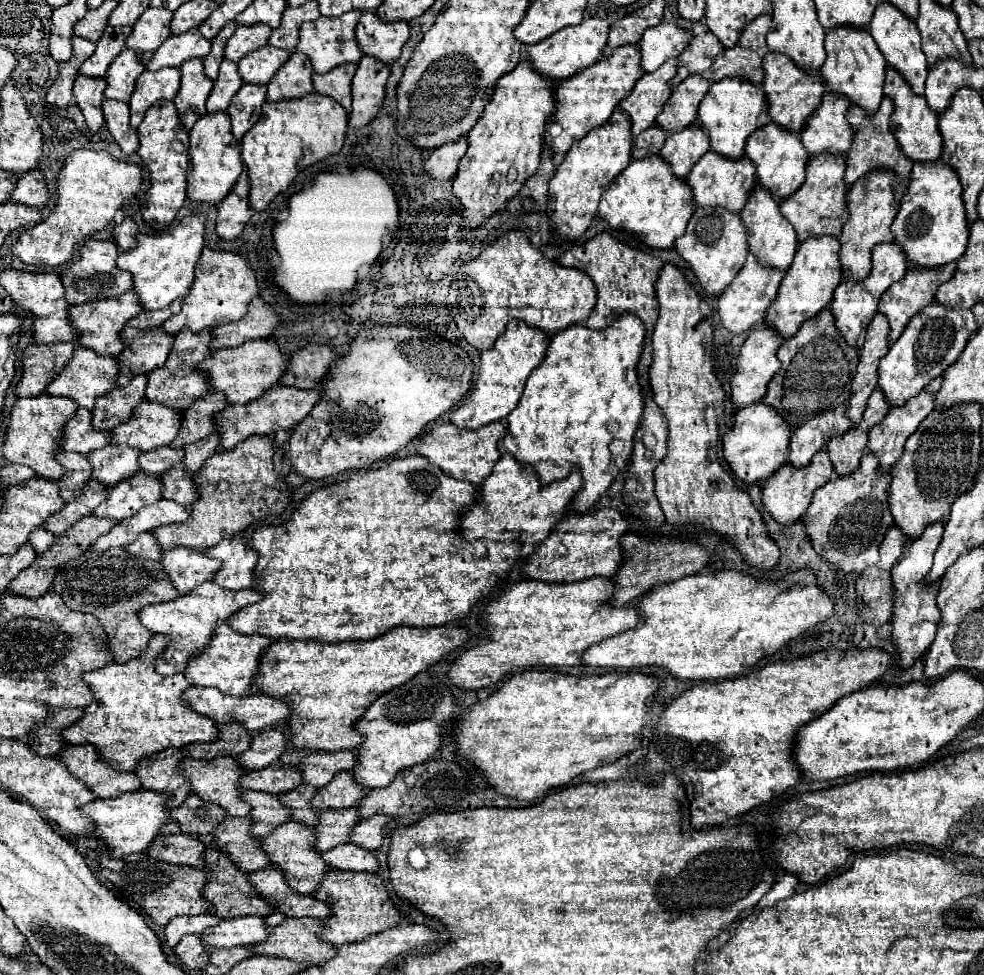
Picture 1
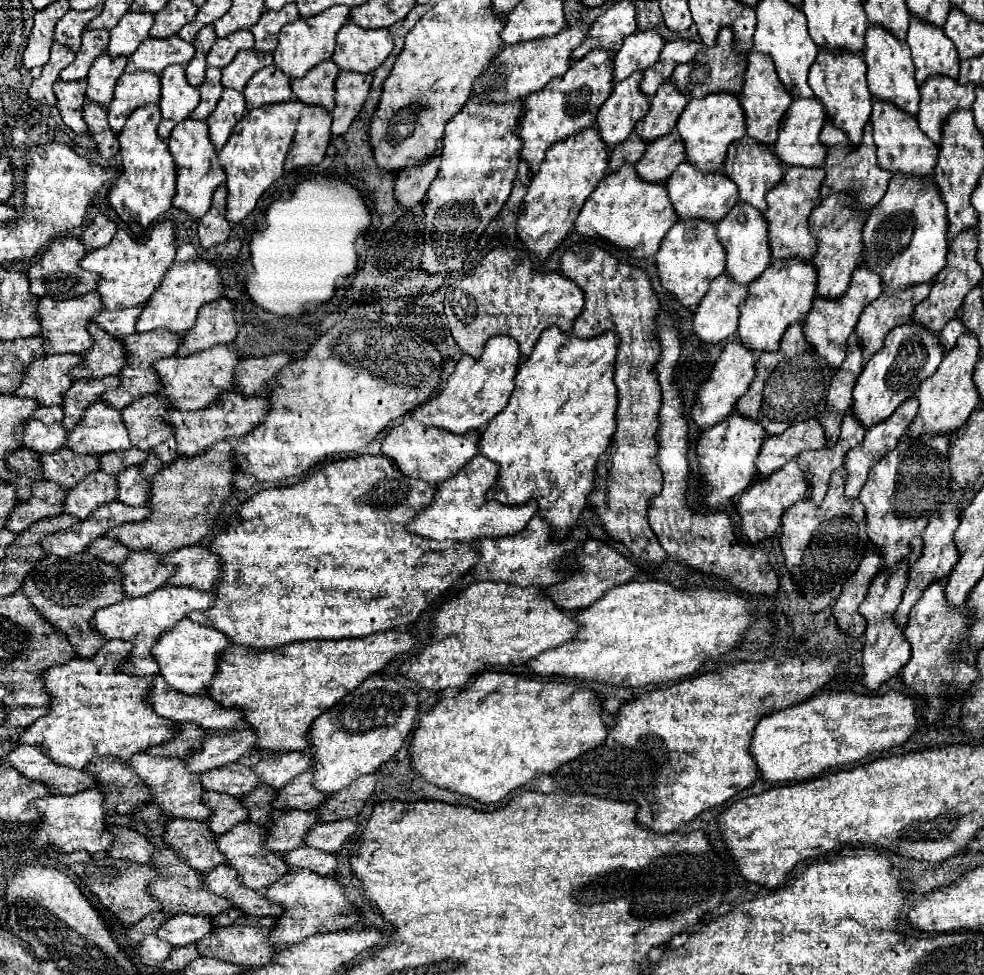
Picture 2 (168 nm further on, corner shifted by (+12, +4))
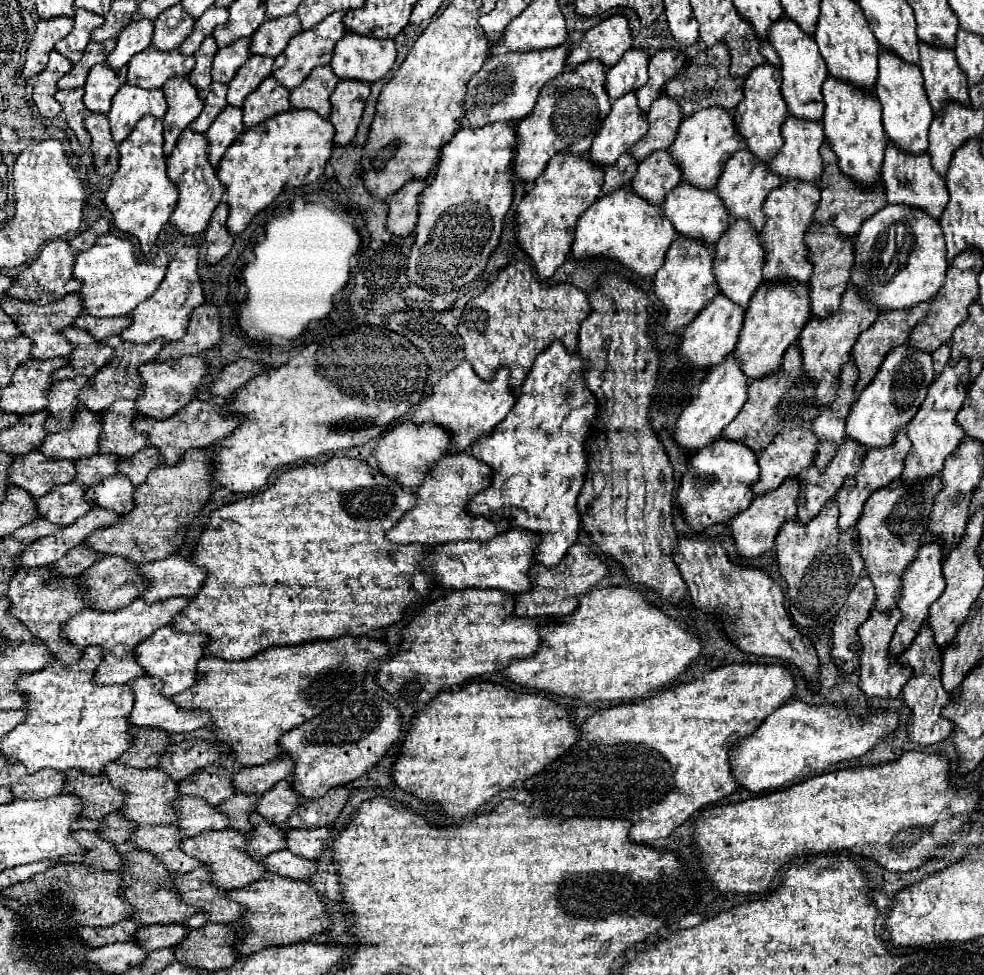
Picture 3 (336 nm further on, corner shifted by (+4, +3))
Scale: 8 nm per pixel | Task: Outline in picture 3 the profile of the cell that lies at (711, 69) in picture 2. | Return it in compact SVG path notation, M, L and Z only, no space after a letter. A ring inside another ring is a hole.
M720 42L704 50L696 58L688 60L684 64L684 70L680 70L666 84L664 92L680 104L684 116L690 116L708 106L722 106L726 110L734 110L740 104L740 98L744 96L742 88L744 88L744 78L736 78L730 74L730 50L724 42Z

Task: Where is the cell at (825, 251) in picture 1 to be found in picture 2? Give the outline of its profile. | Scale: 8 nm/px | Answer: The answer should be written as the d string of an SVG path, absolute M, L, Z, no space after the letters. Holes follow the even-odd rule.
M772 261L772 265L748 285L748 297L740 307L738 339L752 351L776 351L784 331L792 323L804 323L816 297L816 269L804 261Z

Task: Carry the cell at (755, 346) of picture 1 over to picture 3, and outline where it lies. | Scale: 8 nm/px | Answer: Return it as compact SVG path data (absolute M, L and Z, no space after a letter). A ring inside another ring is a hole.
M730 354L728 358L724 358L720 366L712 366L712 370L708 372L706 380L700 386L698 396L692 398L692 402L680 414L674 428L676 442L686 450L700 450L708 446L710 442L720 438L722 430L736 418L746 398L748 398L748 376L742 372L742 366L736 354Z

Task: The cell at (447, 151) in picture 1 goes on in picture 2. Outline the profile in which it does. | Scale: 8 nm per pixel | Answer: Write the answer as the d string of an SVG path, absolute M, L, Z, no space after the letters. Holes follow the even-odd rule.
M430 157L428 161L420 163L420 165L402 169L396 175L396 187L394 187L396 201L406 209L420 203L424 199L424 193L428 191L428 185L436 179L438 165L440 165L440 159Z

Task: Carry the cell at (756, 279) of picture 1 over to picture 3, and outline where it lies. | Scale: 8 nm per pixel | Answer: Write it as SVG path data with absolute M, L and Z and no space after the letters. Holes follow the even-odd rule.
M718 294L684 330L682 334L682 344L678 348L678 354L682 354L684 360L694 362L696 366L714 366L720 364L728 354L732 354L736 350L738 344L738 336L742 330L742 322L744 322L744 314L746 310L740 308L740 304L732 302L730 298L726 298L724 294Z

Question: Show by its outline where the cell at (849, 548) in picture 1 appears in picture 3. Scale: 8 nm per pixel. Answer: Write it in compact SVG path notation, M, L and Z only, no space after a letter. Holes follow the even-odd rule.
M836 500L824 504L824 510L808 522L786 522L776 536L778 570L788 582L790 614L800 626L824 626L844 606L850 590L864 572L864 558L860 558L860 540L854 528L840 530Z

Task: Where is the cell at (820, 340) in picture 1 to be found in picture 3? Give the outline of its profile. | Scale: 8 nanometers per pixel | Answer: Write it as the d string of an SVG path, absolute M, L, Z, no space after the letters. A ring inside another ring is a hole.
M794 342L782 358L782 364L776 372L762 376L758 380L754 380L748 386L748 400L742 406L740 414L724 428L722 438L728 440L736 440L736 442L744 442L746 446L750 446L752 450L760 452L764 450L772 438L784 430L784 428L810 428L814 418L820 414L820 406L814 404L814 394L816 394L816 384L806 376L806 372L802 370L802 354L798 348L798 342Z

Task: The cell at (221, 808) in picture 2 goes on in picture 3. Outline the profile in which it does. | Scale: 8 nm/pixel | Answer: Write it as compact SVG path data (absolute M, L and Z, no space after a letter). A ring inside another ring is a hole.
M180 796L176 802L176 812L180 816L178 828L184 836L196 836L202 832L216 832L228 828L228 816L220 814L216 806L208 806L204 798Z

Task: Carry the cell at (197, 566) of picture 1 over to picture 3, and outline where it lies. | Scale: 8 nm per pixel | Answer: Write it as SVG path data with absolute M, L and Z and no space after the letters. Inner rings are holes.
M104 556L82 574L82 582L94 600L96 610L116 610L140 598L148 588L148 580L138 572L138 566L118 556Z

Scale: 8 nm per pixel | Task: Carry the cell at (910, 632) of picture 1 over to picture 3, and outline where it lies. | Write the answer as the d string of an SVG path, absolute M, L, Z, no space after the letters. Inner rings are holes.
M892 608L888 614L880 614L878 610L870 610L868 620L858 628L858 636L860 636L860 642L862 642L862 650L860 650L860 688L866 696L896 698L902 692L902 686L912 676L912 668L898 662L898 658L894 658L890 654L890 646L888 646L900 618L902 618L900 608Z

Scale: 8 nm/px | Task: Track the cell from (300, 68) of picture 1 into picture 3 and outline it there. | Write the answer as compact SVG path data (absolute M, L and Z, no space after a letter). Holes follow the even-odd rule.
M274 76L266 78L246 100L244 100L244 126L252 128L266 118L290 110L290 90L276 82Z

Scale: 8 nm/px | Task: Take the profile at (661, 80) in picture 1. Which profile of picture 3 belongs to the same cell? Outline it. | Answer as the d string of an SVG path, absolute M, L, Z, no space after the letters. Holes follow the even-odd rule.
M626 92L622 98L616 98L612 102L612 110L606 116L596 140L592 142L590 148L590 158L600 164L600 166L610 166L614 164L628 148L632 148L648 130L648 120L646 114L638 108L638 100L636 100L636 92Z

